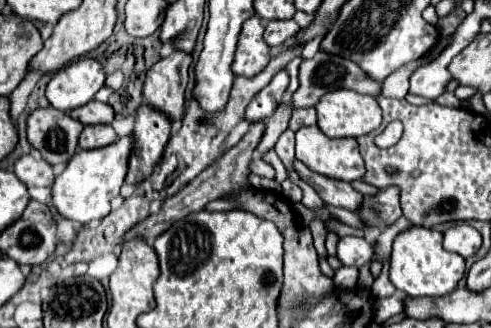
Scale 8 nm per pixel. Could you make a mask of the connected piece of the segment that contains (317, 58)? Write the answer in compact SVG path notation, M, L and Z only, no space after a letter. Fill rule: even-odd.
M317 52L311 60L303 60L299 68L299 90L293 94L293 106L295 108L305 108L305 106L315 106L319 98L331 90L355 90L359 94L369 94L377 96L381 92L381 84L377 84L373 78L367 78L367 74L351 60L343 60L339 56L331 56L327 52Z

